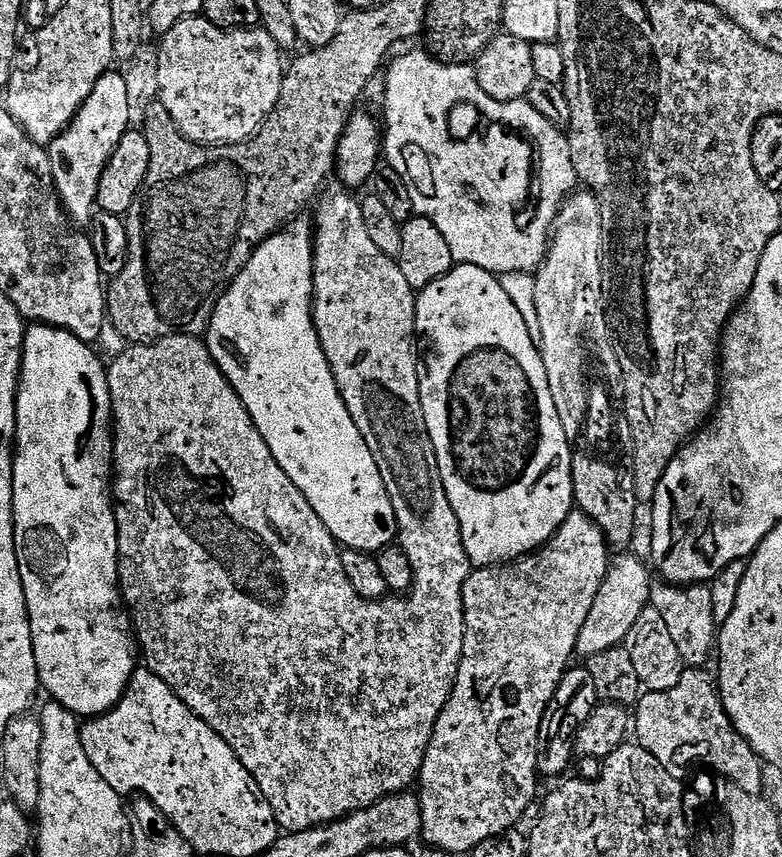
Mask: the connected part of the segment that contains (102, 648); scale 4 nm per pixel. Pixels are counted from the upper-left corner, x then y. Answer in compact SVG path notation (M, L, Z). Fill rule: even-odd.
M33 323L24 334L24 361L20 364L20 386L16 390L16 442L12 462L12 517L16 527L16 553L24 583L30 630L34 642L34 658L38 666L41 689L49 692L57 704L66 706L78 718L95 718L111 710L128 691L128 684L138 667L138 644L134 639L134 625L124 598L120 594L120 555L118 554L118 526L114 503L114 417L112 395L108 385L108 369L91 352L89 345L72 332L53 328L50 324Z

